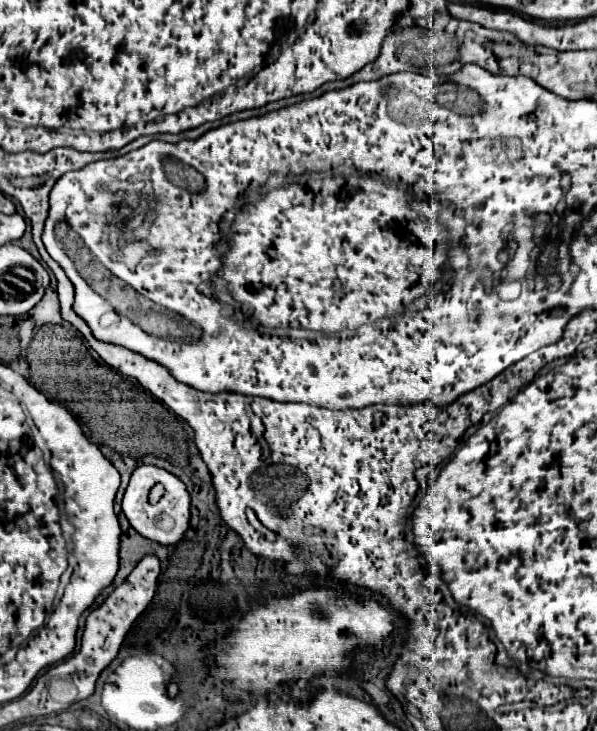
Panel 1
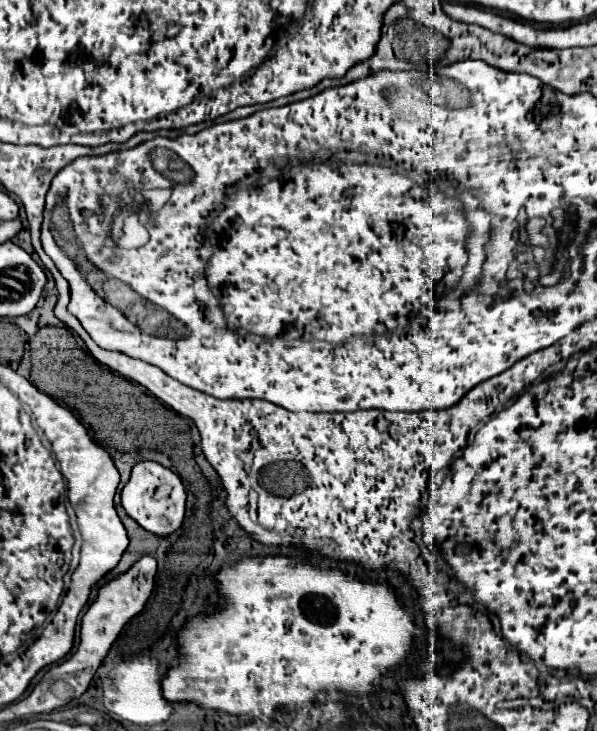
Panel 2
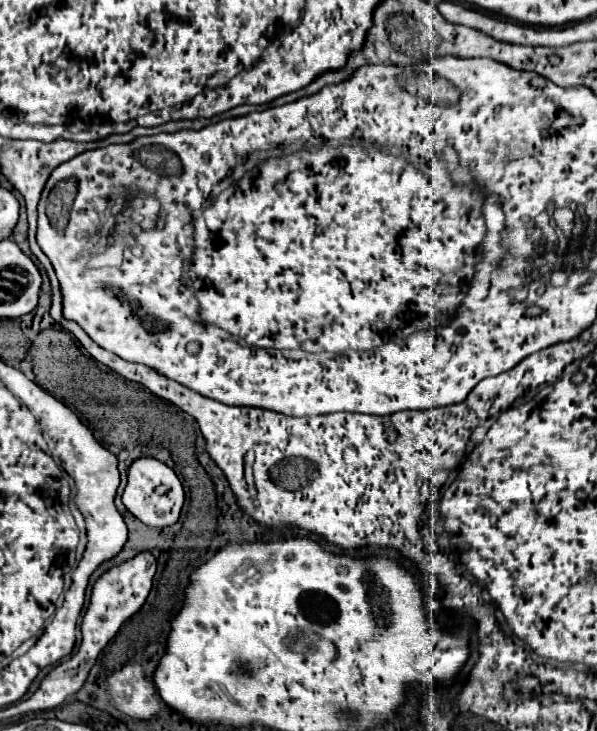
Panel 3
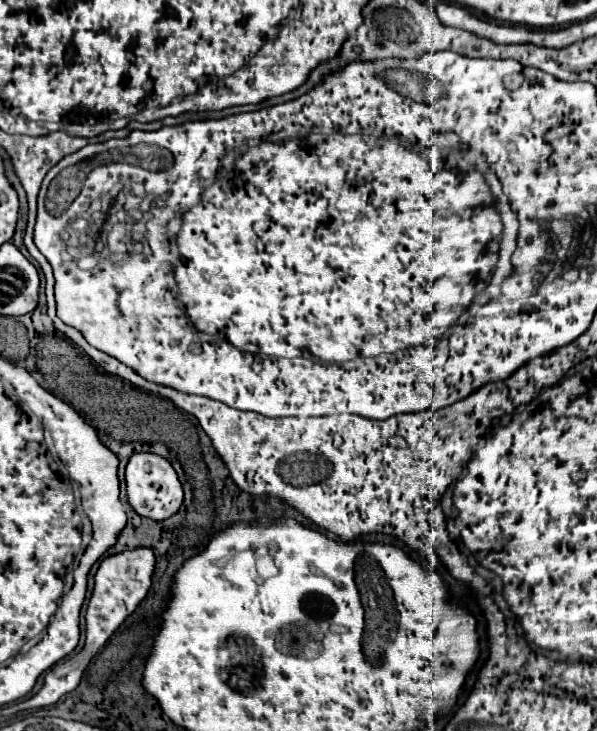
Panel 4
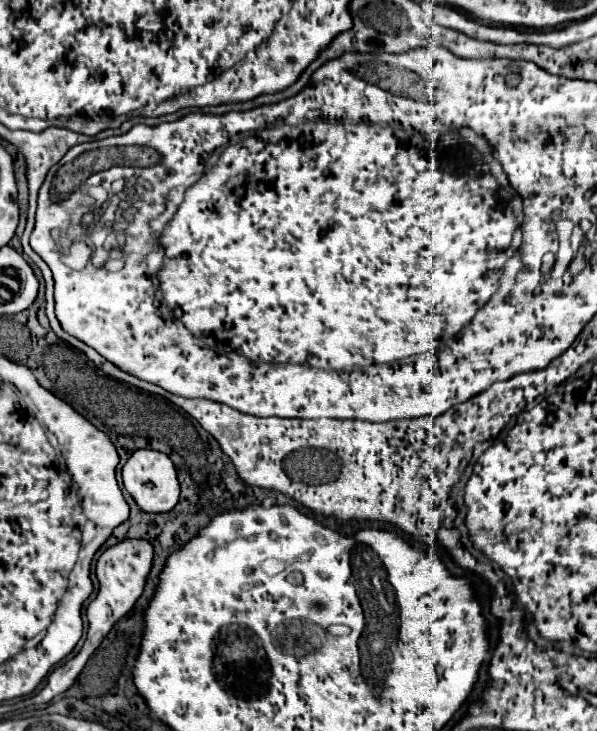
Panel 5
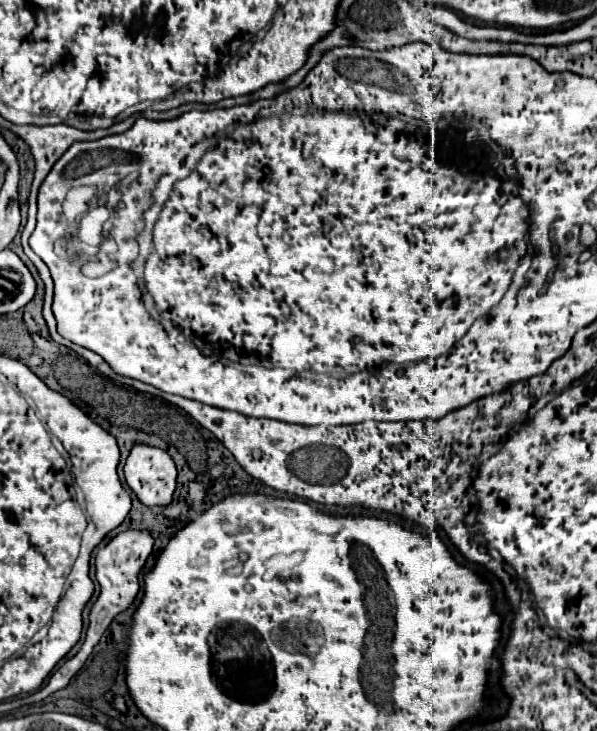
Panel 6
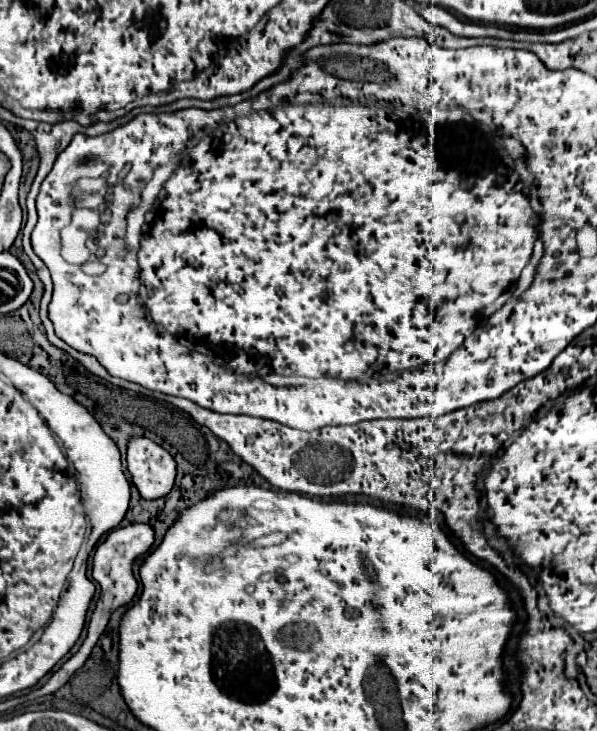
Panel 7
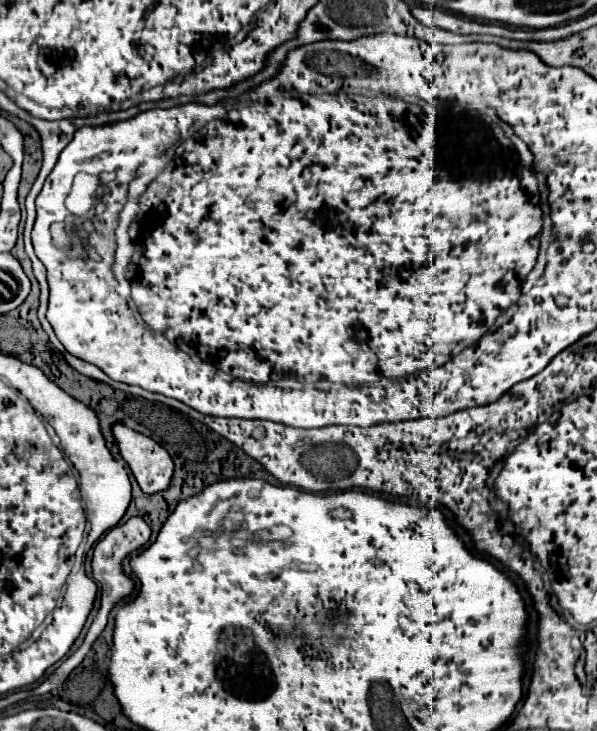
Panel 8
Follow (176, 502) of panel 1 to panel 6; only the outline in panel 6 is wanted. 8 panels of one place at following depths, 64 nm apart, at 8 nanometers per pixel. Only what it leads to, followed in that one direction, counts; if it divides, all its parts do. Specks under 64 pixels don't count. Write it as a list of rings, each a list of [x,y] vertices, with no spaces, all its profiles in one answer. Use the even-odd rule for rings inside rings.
[[[136,444],[130,450],[124,474],[128,488],[138,494],[142,504],[164,506],[172,500],[176,488],[176,466],[168,452],[156,446]]]

